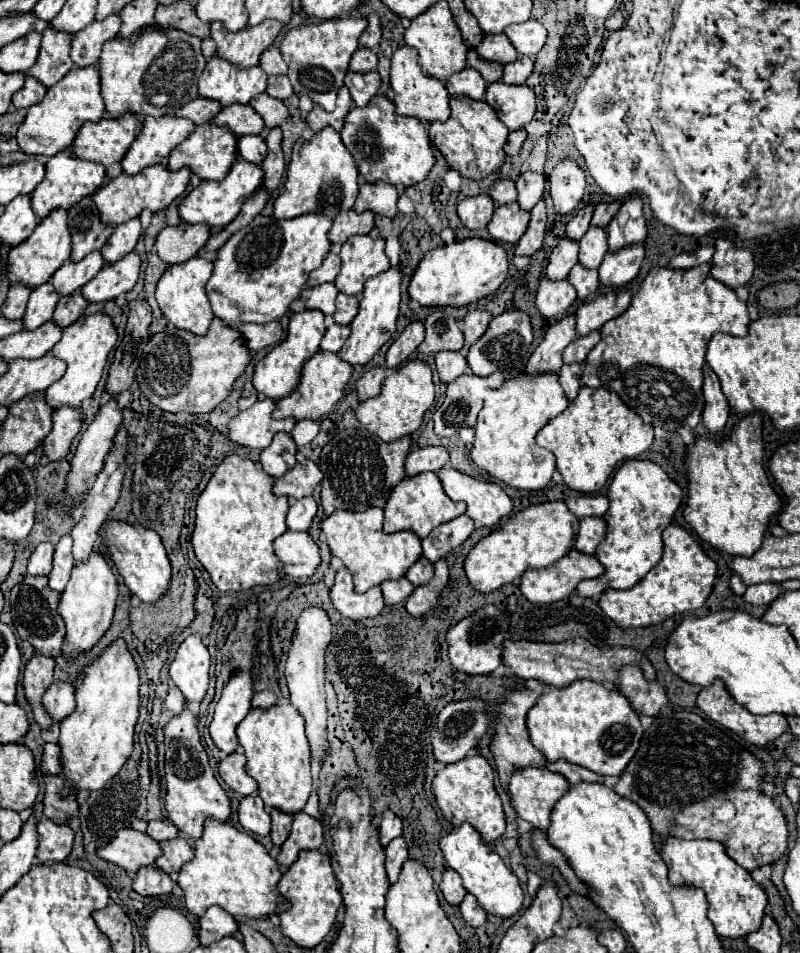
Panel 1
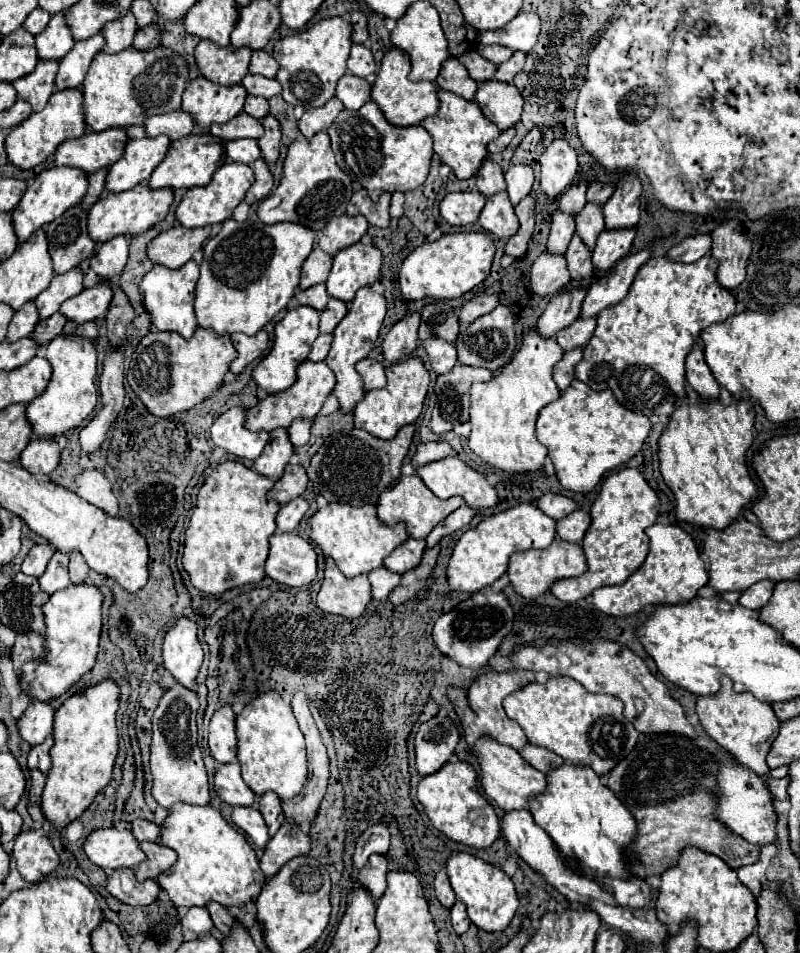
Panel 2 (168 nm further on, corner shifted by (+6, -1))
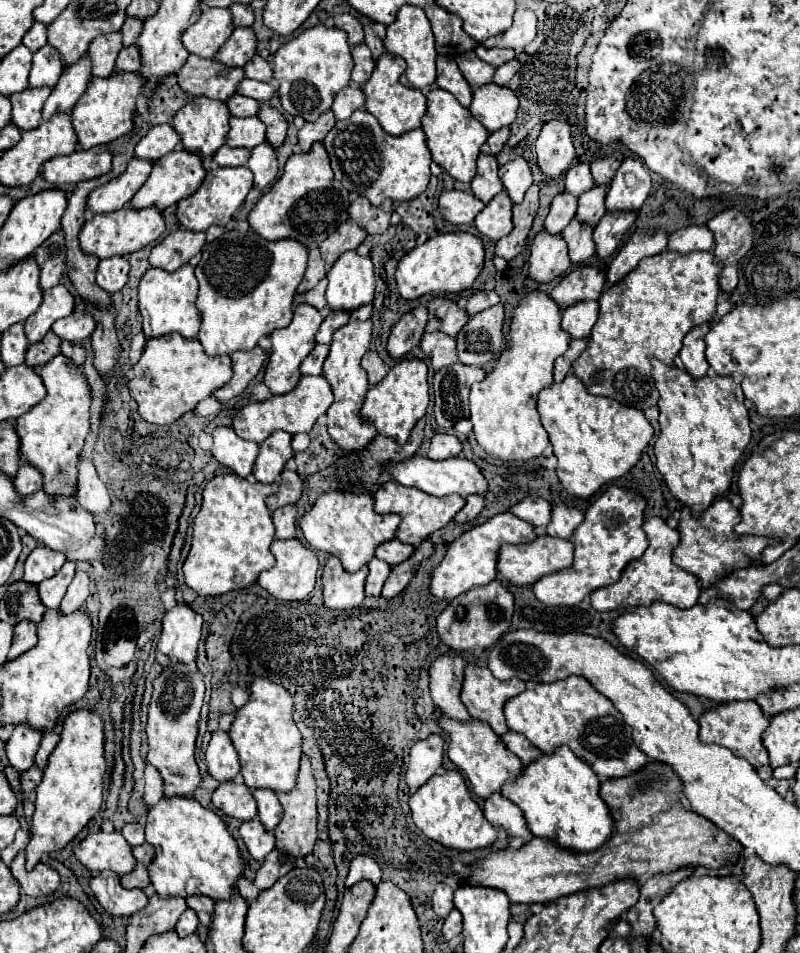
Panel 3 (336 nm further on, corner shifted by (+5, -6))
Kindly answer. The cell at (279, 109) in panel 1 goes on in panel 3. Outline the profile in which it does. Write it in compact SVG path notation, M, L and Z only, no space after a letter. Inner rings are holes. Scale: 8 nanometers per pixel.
M234 94L226 104L228 104L232 116L242 116L242 118L258 116L258 110L260 110L260 102L258 100L242 96L242 94Z

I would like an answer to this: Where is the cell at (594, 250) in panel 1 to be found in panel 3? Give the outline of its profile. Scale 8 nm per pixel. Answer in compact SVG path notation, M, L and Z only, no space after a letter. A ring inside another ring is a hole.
M594 186L588 192L584 192L584 196L578 198L576 218L582 224L588 224L590 228L596 228L600 218L606 214L604 198L606 198L606 186Z

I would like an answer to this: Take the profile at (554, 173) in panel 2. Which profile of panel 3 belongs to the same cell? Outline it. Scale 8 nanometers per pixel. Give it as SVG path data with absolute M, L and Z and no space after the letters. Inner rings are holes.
M566 120L546 122L534 146L538 154L538 166L546 180L556 180L566 174L576 156Z

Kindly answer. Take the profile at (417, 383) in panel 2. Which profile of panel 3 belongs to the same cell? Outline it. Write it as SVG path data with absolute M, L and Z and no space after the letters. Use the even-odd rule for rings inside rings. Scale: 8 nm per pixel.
M402 360L398 362L386 378L368 390L362 418L368 420L380 436L394 438L398 444L404 444L412 426L426 414L428 408L428 366L422 360Z

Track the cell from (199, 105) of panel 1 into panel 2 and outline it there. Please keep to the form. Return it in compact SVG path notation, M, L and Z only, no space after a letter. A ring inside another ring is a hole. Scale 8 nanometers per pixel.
M181 109L171 111L171 113L163 113L163 115L153 115L145 121L145 135L147 137L167 135L171 141L177 141L177 139L191 135L193 129L195 129L195 123L193 123L191 115L187 115Z

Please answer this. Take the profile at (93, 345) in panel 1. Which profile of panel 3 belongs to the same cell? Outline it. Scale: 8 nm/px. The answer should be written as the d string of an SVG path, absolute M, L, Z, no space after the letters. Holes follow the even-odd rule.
M58 354L48 364L40 366L38 374L46 384L48 394L40 404L28 410L28 414L16 420L20 454L24 454L26 462L40 468L44 476L44 490L48 494L72 496L78 478L78 456L90 426L90 384L80 368L72 360L66 360L64 354Z

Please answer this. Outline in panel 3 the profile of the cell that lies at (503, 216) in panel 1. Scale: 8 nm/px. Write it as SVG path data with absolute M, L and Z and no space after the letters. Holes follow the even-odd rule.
M500 192L500 196L494 196L494 200L490 200L484 206L484 210L476 216L474 224L476 224L480 234L488 236L494 242L508 236L514 228L514 224L512 224L512 200L508 198L508 194Z

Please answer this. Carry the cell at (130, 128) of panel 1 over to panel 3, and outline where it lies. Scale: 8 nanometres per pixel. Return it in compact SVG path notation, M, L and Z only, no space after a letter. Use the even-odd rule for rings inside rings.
M106 144L90 150L76 150L68 156L50 158L44 164L44 178L52 184L78 184L106 174L112 168L112 152Z

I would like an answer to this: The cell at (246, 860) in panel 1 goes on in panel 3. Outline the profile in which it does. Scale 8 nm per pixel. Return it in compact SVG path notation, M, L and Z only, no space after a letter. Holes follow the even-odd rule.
M162 798L152 806L146 820L146 842L156 850L156 858L148 870L152 886L162 898L208 896L212 900L230 900L238 888L238 880L248 870L226 822L194 798Z

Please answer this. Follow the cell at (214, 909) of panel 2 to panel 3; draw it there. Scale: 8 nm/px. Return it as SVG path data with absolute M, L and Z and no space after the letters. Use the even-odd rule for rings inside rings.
M190 896L186 902L192 910L196 910L200 924L204 924L204 926L212 924L212 920L214 920L214 900L208 900L208 896Z

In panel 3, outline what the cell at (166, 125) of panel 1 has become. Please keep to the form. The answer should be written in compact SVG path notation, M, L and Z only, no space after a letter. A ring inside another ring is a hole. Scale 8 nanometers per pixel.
M132 158L126 166L126 170L110 180L108 184L96 188L88 196L88 210L92 214L102 214L102 212L114 212L128 204L132 196L142 188L146 178L152 172L154 162L152 160L142 160L142 158Z

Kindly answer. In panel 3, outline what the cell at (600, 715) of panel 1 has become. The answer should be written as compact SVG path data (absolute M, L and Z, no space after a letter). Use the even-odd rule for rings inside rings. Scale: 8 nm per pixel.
M568 676L552 684L534 684L504 704L504 716L510 730L524 734L544 754L568 746L596 774L608 778L628 776L628 772L634 772L648 762L648 756L636 748L632 728L628 728L622 714L616 712L614 704L596 692L582 676Z

